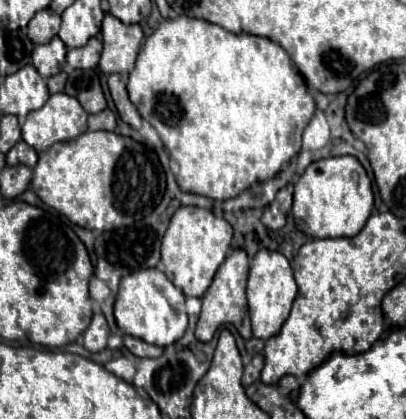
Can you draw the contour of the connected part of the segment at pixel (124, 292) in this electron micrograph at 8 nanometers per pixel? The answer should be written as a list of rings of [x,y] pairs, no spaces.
[[[155,267],[139,269],[121,279],[115,303],[115,319],[123,333],[139,337],[157,347],[167,347],[181,339],[187,329],[185,295],[165,277],[163,271]]]

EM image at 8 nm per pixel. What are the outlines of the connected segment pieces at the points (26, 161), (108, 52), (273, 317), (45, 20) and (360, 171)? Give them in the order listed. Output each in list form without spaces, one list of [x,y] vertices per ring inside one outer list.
[[[19,141],[15,147],[7,153],[7,165],[27,165],[33,167],[37,163],[37,151],[29,147],[27,143]]]
[[[109,11],[101,23],[103,35],[103,53],[99,61],[99,69],[105,75],[111,73],[129,73],[135,65],[137,51],[143,41],[143,29],[139,23],[121,23]]]
[[[259,249],[251,261],[251,271],[249,271],[249,281],[247,281],[247,301],[249,301],[253,335],[257,339],[269,339],[277,335],[281,325],[289,317],[295,297],[297,297],[297,283],[295,283],[293,269],[287,257],[279,251]]]
[[[43,9],[29,21],[27,35],[33,43],[49,43],[57,35],[59,25],[61,25],[61,17],[55,15],[55,11],[51,9]]]
[[[353,155],[313,161],[295,183],[293,217],[307,225],[307,233],[317,239],[353,237],[363,229],[373,209],[373,189],[367,171]]]

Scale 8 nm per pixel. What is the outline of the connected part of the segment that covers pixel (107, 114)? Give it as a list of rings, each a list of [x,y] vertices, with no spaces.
[[[103,109],[95,115],[89,115],[89,129],[91,131],[99,131],[99,129],[115,131],[115,125],[117,125],[117,115],[111,109]]]

